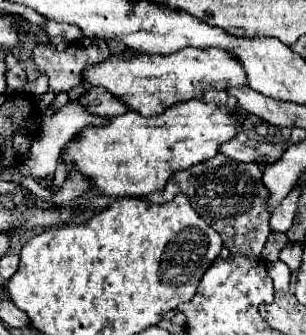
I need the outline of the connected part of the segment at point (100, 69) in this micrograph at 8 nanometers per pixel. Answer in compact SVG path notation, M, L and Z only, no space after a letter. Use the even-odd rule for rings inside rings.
M183 48L167 56L111 56L99 66L89 66L85 70L85 84L103 86L111 94L119 96L131 110L145 116L161 114L177 102L187 102L191 98L201 98L207 88L233 88L245 86L245 70L233 54L221 48Z

